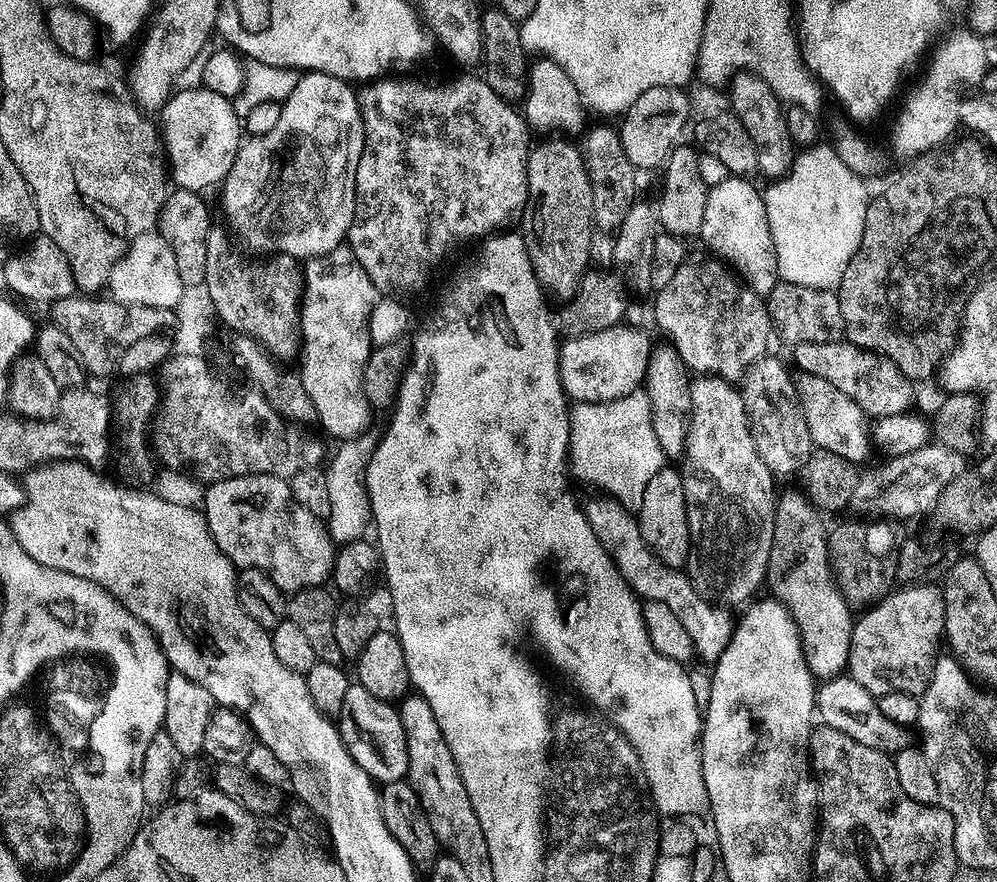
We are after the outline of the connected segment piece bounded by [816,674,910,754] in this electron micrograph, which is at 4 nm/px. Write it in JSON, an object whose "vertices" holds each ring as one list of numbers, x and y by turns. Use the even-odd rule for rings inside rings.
{"vertices":[[847,674,833,676,830,680,825,680,819,685,816,694,816,711,819,719,827,727,834,730,842,730,849,738,854,738,854,742,862,742,862,746,870,746,879,752,895,754,901,752,903,748,909,747,910,740,903,727,891,724,878,710,876,705,877,697,870,695,858,682,854,682]]}

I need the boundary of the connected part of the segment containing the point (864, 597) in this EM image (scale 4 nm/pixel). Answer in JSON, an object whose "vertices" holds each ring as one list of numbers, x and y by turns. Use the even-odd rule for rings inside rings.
{"vertices":[[852,520,829,531,828,552,832,555,832,571,849,605,871,606,897,587,898,539,895,530,887,524,889,521,884,520,872,520,869,524]]}

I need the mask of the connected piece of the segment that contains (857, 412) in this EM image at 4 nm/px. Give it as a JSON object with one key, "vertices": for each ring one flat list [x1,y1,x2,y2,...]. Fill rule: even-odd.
{"vertices":[[801,375,798,387,813,445,830,454,838,454,838,458,846,458,857,466,863,465,863,460,872,452,872,444,874,448,874,436,870,431,870,417,860,409,858,402,842,394,838,386,830,386,826,378]]}

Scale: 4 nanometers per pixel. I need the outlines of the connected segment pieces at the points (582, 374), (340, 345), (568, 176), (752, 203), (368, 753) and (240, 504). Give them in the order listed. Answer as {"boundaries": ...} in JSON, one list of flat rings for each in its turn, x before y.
{"boundaries":[[[628,322,613,328,588,332,585,336,565,339,560,348,560,377,569,401,578,404,614,402,626,398,645,383,650,371,654,343,640,328,631,328]],[[341,246,330,250,324,256,314,256,305,259,302,264,302,295,300,298,300,349,298,351,298,371,300,373,300,381,306,390,306,394,310,394,310,402,314,402,314,410,316,411,316,420,326,431,332,436,337,436,337,441,343,442,354,439,365,429,369,427,368,414,370,415,370,407,363,396,363,386,360,384,360,375,363,374,363,367,366,366,367,358,370,351,370,343,368,338,368,321,373,319,376,308,376,299,378,293,374,282,370,282,370,274,366,274,366,270,362,270,362,262,358,262,358,258,354,258,354,250,347,246]],[[544,140,541,144,533,143,528,154,528,201,524,204,522,213,522,235,536,277,553,297,556,295,571,298,580,284,580,279,589,271,588,251,592,248,595,214,588,161,581,145,571,144,568,140]],[[729,175,726,182,709,188,706,215,702,217,698,236,699,239,704,239,705,246,712,251,709,253,731,265,739,279,747,284,750,290,754,290,754,294,767,298,774,286,781,283,781,279,778,274,774,238,770,234,770,222,766,218,764,194,759,187,756,189,752,182,743,176]],[[349,683,346,698,342,701,342,710,338,717,340,737,346,750,366,770,373,781,381,785,395,780,403,780,408,774,408,747,406,734,402,730,402,718,399,711,389,701,374,698,370,690,361,684]],[[239,476,226,478,203,489,204,521,208,524,218,550,226,556,237,569,257,568,271,576,272,581,285,594,301,592,304,588,319,588,332,575,332,565,336,560,337,549,329,536,325,521,320,520,306,506,298,506,289,481,277,476]]]}

